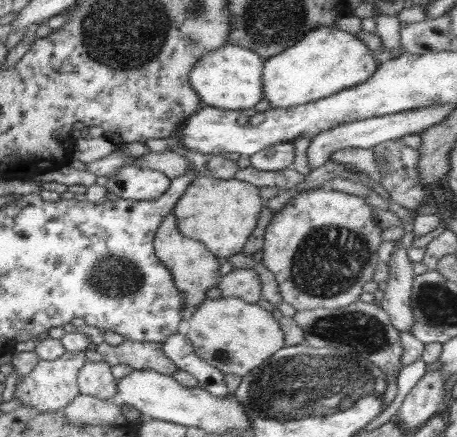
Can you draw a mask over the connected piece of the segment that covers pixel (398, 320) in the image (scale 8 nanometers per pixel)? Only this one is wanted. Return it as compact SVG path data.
M400 241L395 242L396 248L389 265L389 278L386 280L384 296L379 301L379 306L388 312L393 327L400 332L410 333L411 326L415 324L415 315L411 311L411 293L414 281L412 262L408 258Z

